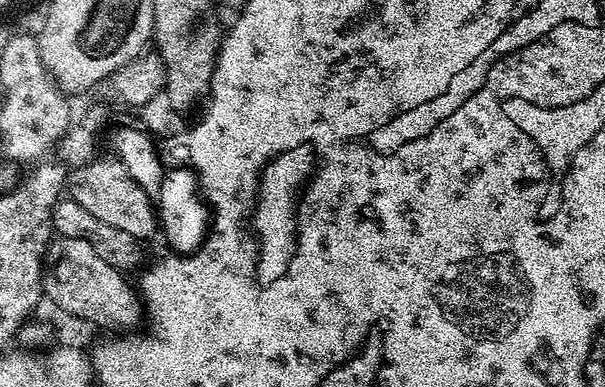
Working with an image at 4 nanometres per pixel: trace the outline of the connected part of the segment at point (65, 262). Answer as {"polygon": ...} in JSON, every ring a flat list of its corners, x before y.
{"polygon":[[58,236,50,244,47,250,47,264,43,269,43,293,49,297,65,313,70,313,73,317,82,317,85,321,94,321,97,325,102,325,109,331,133,331,138,328,141,317,143,321,143,302,138,290,133,289,125,282,126,274,122,270,111,266,106,260,98,256,90,243,83,239,65,238]]}

